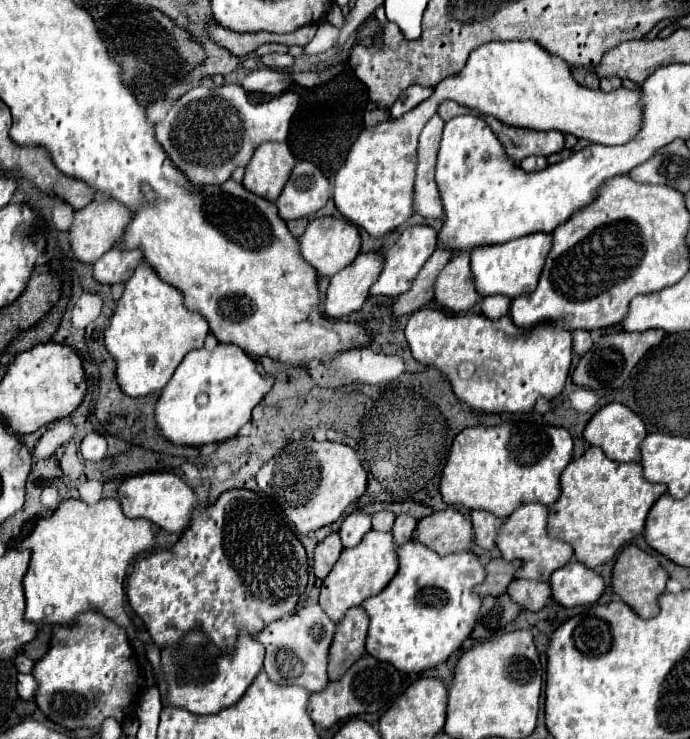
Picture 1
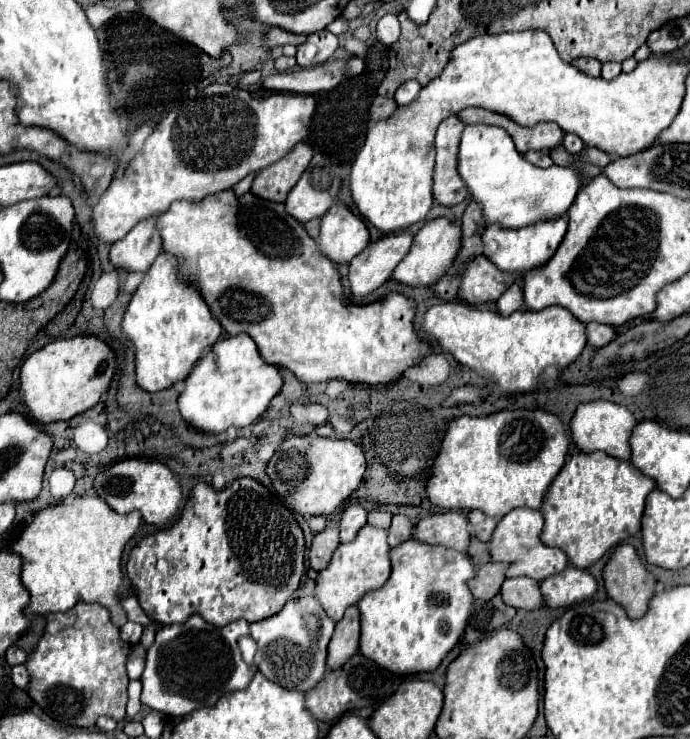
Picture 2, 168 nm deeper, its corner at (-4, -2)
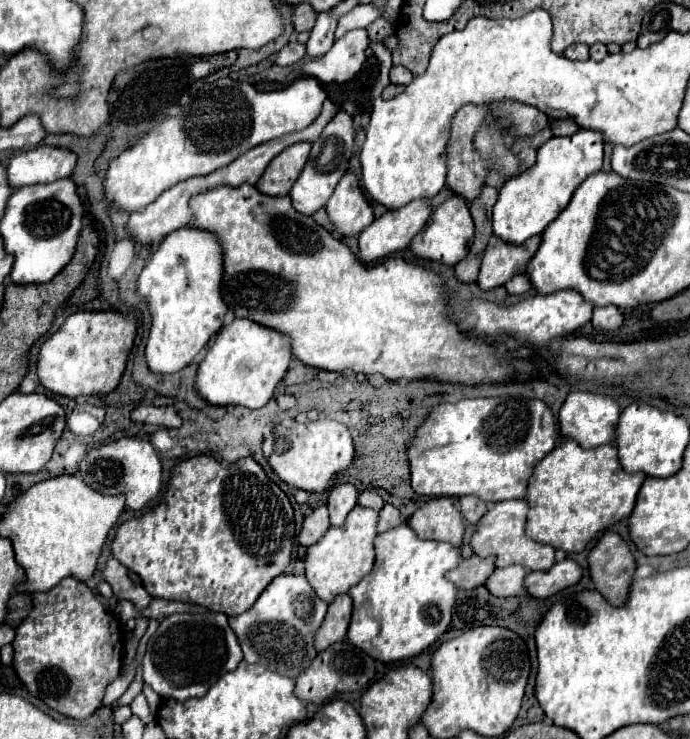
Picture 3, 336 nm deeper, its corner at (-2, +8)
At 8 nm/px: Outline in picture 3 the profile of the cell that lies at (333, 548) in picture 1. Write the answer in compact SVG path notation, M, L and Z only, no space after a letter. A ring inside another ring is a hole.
M319 506L311 516L305 518L303 530L299 534L299 544L307 546L307 548L313 546L313 544L317 544L329 528L331 528L331 522L329 522L327 506Z

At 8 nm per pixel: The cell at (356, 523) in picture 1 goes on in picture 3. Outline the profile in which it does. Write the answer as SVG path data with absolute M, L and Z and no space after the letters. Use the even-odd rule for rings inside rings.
M337 484L331 492L329 492L329 516L331 516L331 524L333 526L343 526L347 514L357 506L357 498L359 492L353 484Z

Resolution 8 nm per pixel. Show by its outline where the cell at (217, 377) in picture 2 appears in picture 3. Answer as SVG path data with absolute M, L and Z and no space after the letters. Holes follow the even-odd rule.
M235 318L229 326L221 328L213 344L207 348L205 358L199 362L199 368L195 374L195 390L205 402L213 406L245 406L245 408L257 410L269 402L269 398L275 392L275 386L281 382L283 374L287 372L289 362L291 362L291 348L287 338L279 336L279 332L273 332L265 326L253 324L251 320Z

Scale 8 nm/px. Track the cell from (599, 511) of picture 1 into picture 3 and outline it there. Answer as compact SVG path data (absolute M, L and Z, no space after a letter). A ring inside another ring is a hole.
M565 440L547 456L547 460L543 460L535 466L535 472L529 478L527 536L537 540L537 542L551 544L553 548L559 548L565 552L583 552L587 548L587 544L599 532L603 532L605 528L631 516L631 512L635 508L637 492L639 492L645 478L647 476L643 472L629 474L623 470L619 456L617 456L617 448L613 444L583 450L575 440Z

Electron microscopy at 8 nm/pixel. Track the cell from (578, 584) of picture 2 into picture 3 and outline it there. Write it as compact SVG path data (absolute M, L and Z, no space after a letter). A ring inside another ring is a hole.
M563 560L553 564L553 568L545 570L545 572L529 572L529 576L525 578L527 584L527 592L535 598L549 598L553 594L557 594L559 590L565 590L573 584L577 584L583 576L581 566L575 560Z

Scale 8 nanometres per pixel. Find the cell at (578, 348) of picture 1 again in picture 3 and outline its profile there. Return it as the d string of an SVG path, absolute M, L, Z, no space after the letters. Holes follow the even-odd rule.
M613 306L593 308L591 324L597 330L617 330L623 324L623 314L619 308L613 308Z

